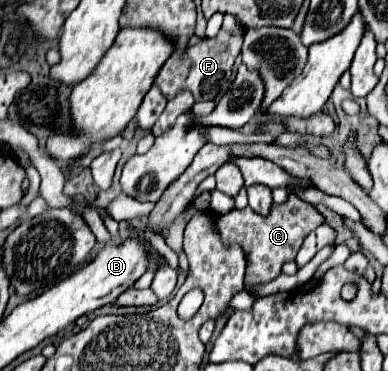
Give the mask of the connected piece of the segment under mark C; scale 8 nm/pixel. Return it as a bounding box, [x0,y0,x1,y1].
[213,194,323,284]

